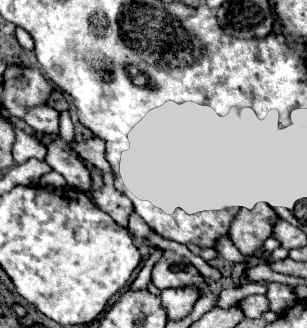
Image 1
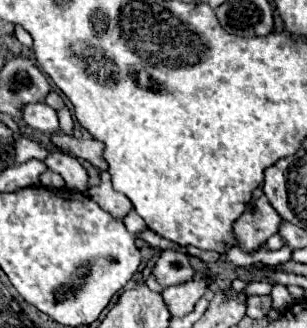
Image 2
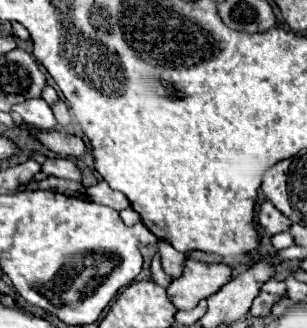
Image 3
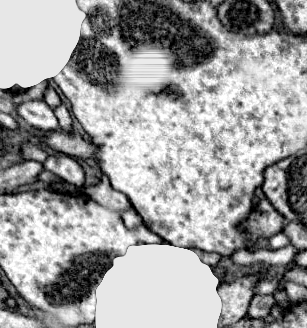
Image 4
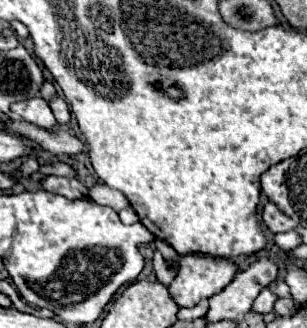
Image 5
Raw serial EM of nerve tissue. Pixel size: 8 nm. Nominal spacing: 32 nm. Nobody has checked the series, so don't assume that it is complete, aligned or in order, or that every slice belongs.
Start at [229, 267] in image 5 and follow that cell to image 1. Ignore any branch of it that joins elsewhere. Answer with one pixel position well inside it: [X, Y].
[179, 302]

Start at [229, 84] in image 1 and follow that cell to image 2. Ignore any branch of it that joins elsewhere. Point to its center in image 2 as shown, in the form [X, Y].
[192, 106]

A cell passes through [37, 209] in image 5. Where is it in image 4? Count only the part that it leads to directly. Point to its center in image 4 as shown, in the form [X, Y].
[67, 256]

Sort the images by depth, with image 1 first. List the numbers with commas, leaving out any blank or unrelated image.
1, 2, 4, 3, 5

